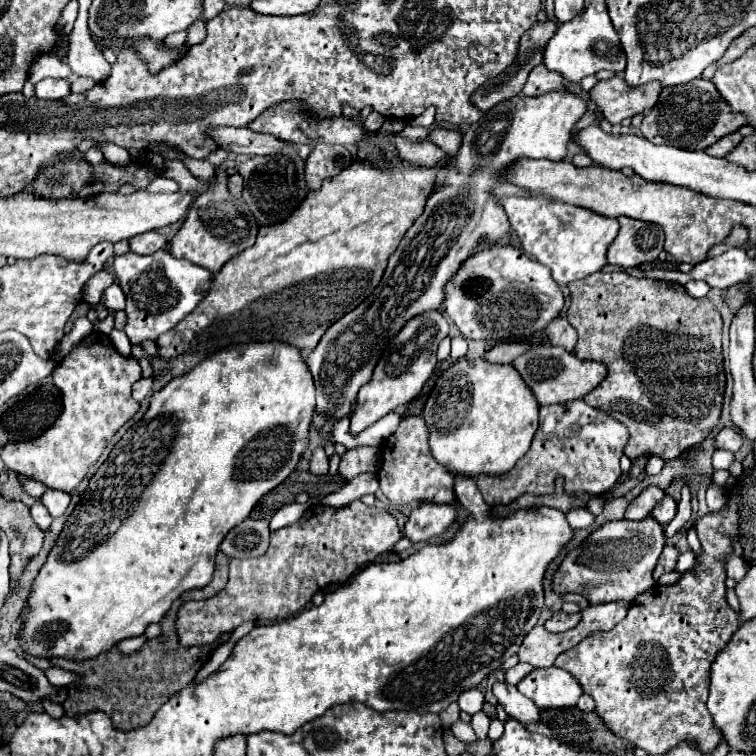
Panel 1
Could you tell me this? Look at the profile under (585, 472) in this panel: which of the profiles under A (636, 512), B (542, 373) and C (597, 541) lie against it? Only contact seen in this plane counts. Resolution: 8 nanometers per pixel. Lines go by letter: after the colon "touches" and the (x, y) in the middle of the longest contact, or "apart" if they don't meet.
A: apart
B: touches (563, 402)
C: apart

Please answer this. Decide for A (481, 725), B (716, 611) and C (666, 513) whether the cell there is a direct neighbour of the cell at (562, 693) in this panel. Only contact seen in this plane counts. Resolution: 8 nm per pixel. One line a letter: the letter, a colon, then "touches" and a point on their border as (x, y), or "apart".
A: apart
B: touches (572, 674)
C: apart

